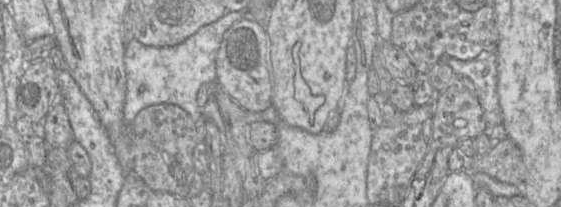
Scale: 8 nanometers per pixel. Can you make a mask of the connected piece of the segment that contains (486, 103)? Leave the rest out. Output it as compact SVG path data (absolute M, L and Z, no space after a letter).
M483 51L472 60L459 60L444 54L438 62L450 66L458 77L467 77L473 81L486 121L483 133L491 137L492 129L503 123L497 94L497 52Z

